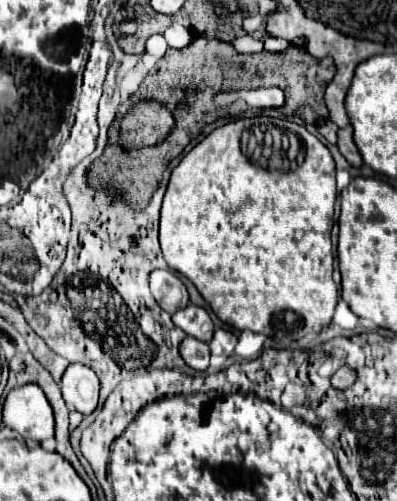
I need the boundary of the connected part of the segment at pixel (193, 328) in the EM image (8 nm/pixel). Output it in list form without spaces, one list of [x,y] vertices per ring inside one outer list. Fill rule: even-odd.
[[[187,305],[179,309],[177,313],[173,313],[173,323],[189,337],[195,337],[199,341],[211,341],[213,337],[213,321],[203,307]]]

